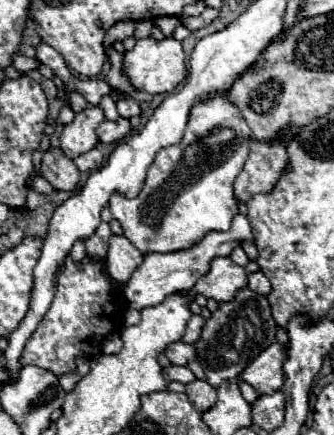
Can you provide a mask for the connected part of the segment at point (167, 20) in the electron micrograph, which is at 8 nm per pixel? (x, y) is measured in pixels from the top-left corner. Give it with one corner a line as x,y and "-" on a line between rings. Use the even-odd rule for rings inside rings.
160,16
154,20
154,24
164,32
164,36
172,36
174,26
178,24
178,18
176,16

